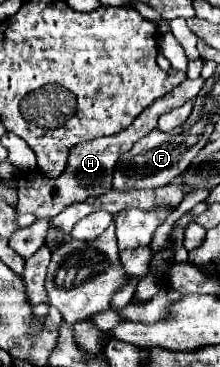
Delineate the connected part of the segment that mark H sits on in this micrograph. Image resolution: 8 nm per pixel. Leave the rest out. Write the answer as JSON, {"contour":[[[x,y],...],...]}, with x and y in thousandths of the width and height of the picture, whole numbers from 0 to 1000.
{"contour":[[[841,215],[814,237],[795,237],[768,259],[714,270],[714,281],[686,281],[595,341],[586,351],[477,373],[477,379],[423,379],[405,390],[359,390],[350,401],[332,401],[332,411],[314,411],[314,444],[295,455],[295,466],[259,482],[259,488],[223,488],[223,482],[186,482],[186,471],[150,466],[123,477],[95,477],[77,488],[77,510],[86,510],[86,559],[77,575],[95,580],[159,580],[177,597],[186,591],[223,591],[241,597],[268,575],[286,575],[295,564],[314,564],[341,548],[386,548],[414,537],[459,537],[468,526],[514,515],[514,466],[523,466],[523,444],[541,439],[541,428],[586,411],[605,401],[614,384],[632,384],[650,368],[686,362],[714,346],[714,324],[795,297],[823,292],[841,275],[895,264],[895,253],[914,248],[923,215]]]}

